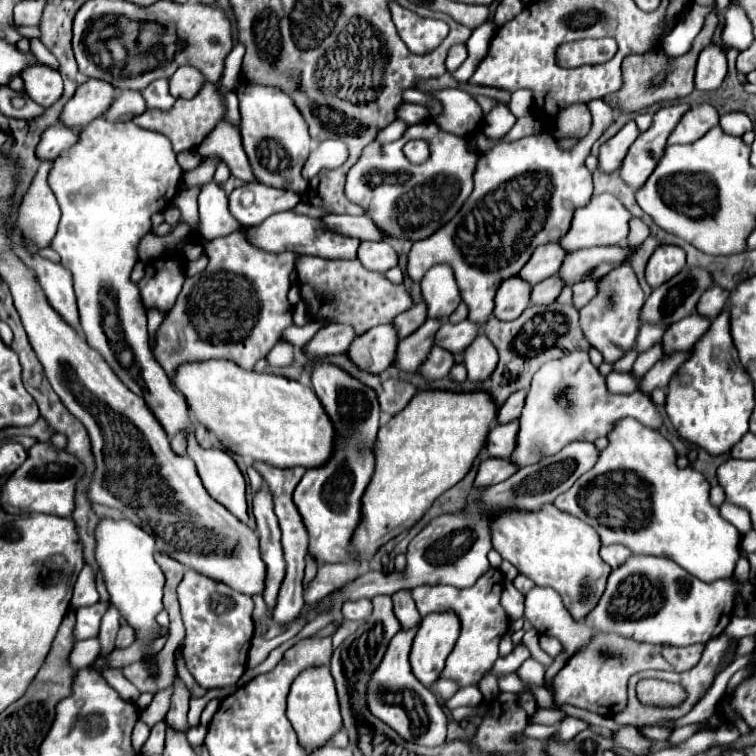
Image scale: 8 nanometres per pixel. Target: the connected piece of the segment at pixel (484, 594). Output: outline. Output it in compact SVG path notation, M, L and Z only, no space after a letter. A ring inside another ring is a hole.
M488 568L474 586L468 588L456 588L456 586L416 586L412 590L412 598L416 602L418 612L430 614L430 612L444 612L452 610L458 614L462 632L460 638L454 646L454 650L448 656L448 666L444 666L440 678L448 678L458 682L458 686L470 686L478 684L482 674L492 668L492 662L498 658L498 642L508 630L508 616L500 606L500 592L502 592L502 582L504 576L498 568L494 568L494 578L492 578L492 568Z

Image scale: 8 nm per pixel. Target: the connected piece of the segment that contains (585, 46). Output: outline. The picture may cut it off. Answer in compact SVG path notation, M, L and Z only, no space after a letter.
M580 40L572 44L562 44L556 52L558 64L564 68L574 68L582 64L600 64L616 54L616 40Z

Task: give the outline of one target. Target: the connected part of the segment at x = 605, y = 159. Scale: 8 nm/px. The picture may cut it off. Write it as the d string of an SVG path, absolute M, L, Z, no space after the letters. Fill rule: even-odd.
M630 120L614 138L610 138L606 144L600 146L600 170L604 172L614 172L620 168L620 162L624 160L628 148L632 146L632 142L640 136L640 130L636 126L634 120Z

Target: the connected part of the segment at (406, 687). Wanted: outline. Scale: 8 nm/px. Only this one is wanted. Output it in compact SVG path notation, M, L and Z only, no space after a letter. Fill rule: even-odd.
M418 626L400 630L392 638L380 666L376 668L376 674L372 676L372 682L368 684L368 704L370 704L370 710L382 722L392 726L404 740L414 742L414 744L420 742L418 746L426 746L426 748L436 748L446 742L448 720L436 696L410 670L408 654L410 654L410 646L412 646L416 632L418 632Z

